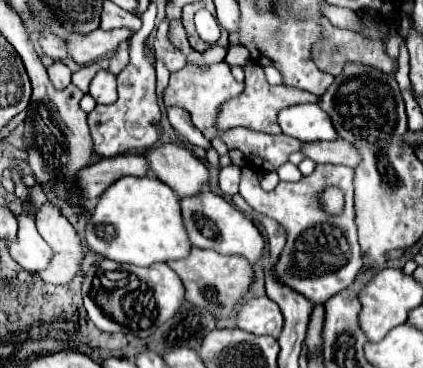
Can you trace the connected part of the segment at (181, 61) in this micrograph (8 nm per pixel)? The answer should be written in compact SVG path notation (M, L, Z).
M164 19L156 32L154 51L156 51L158 59L166 65L166 69L170 73L176 73L176 71L180 71L186 65L186 57L176 47L170 47L170 41L166 39L166 27L168 27L168 21Z

